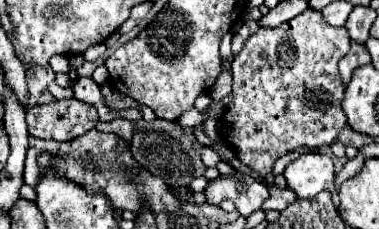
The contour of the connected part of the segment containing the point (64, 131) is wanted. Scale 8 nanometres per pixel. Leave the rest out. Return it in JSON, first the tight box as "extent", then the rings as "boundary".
{"extent":[27,99,97,141],"boundary":[[[63,99],[49,105],[35,105],[27,109],[29,135],[53,141],[71,141],[97,125],[95,107],[77,101]]]}

